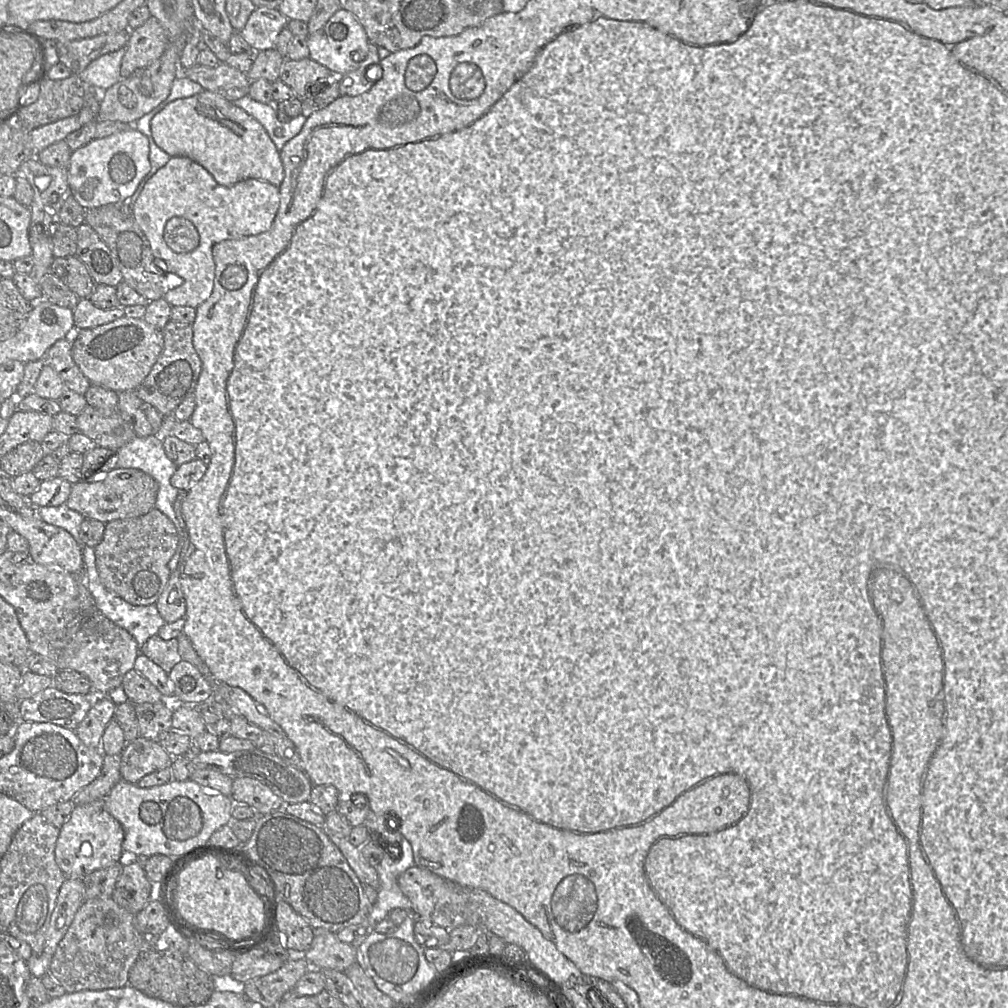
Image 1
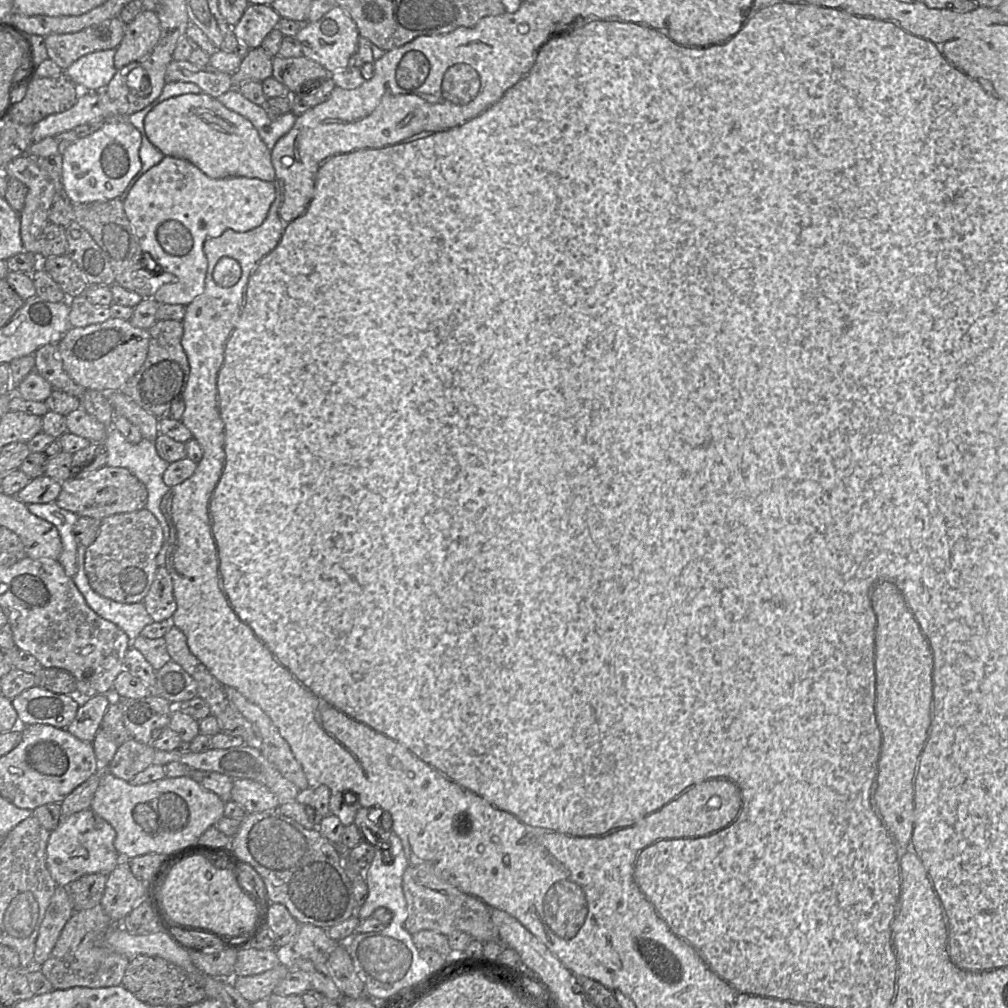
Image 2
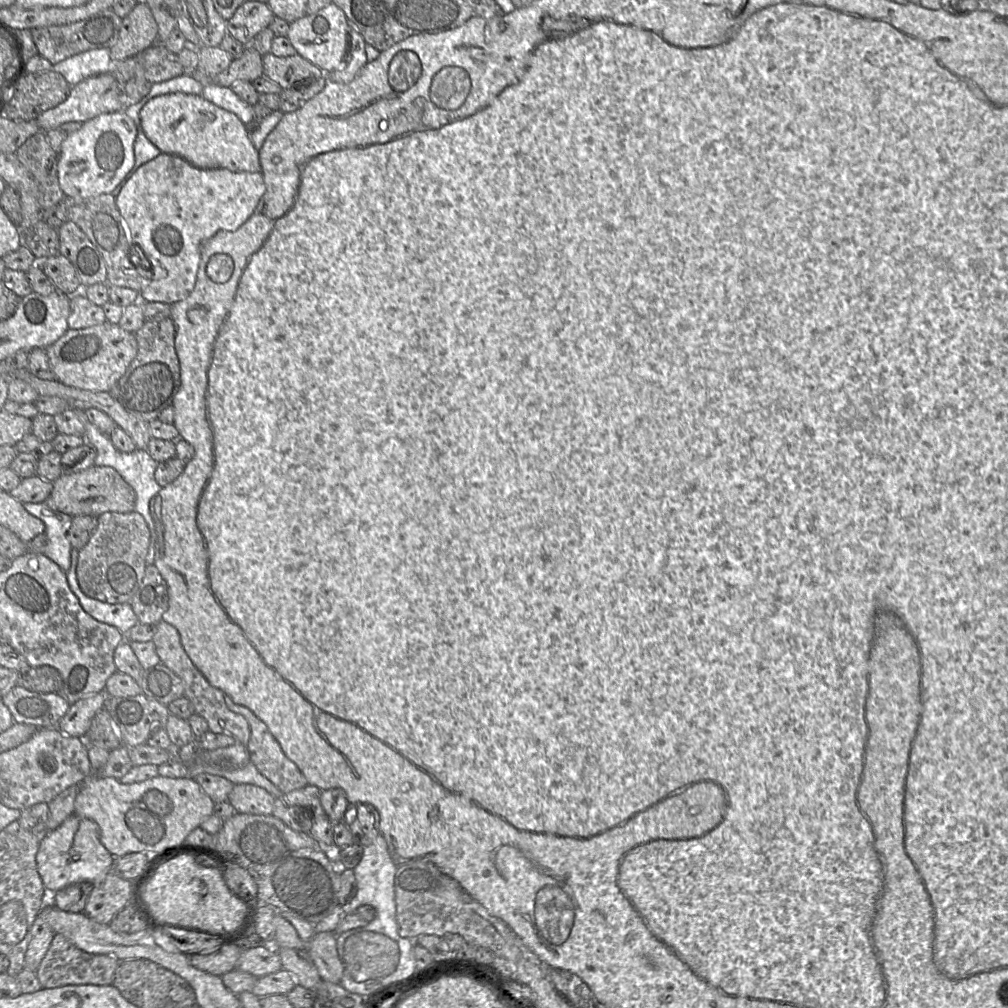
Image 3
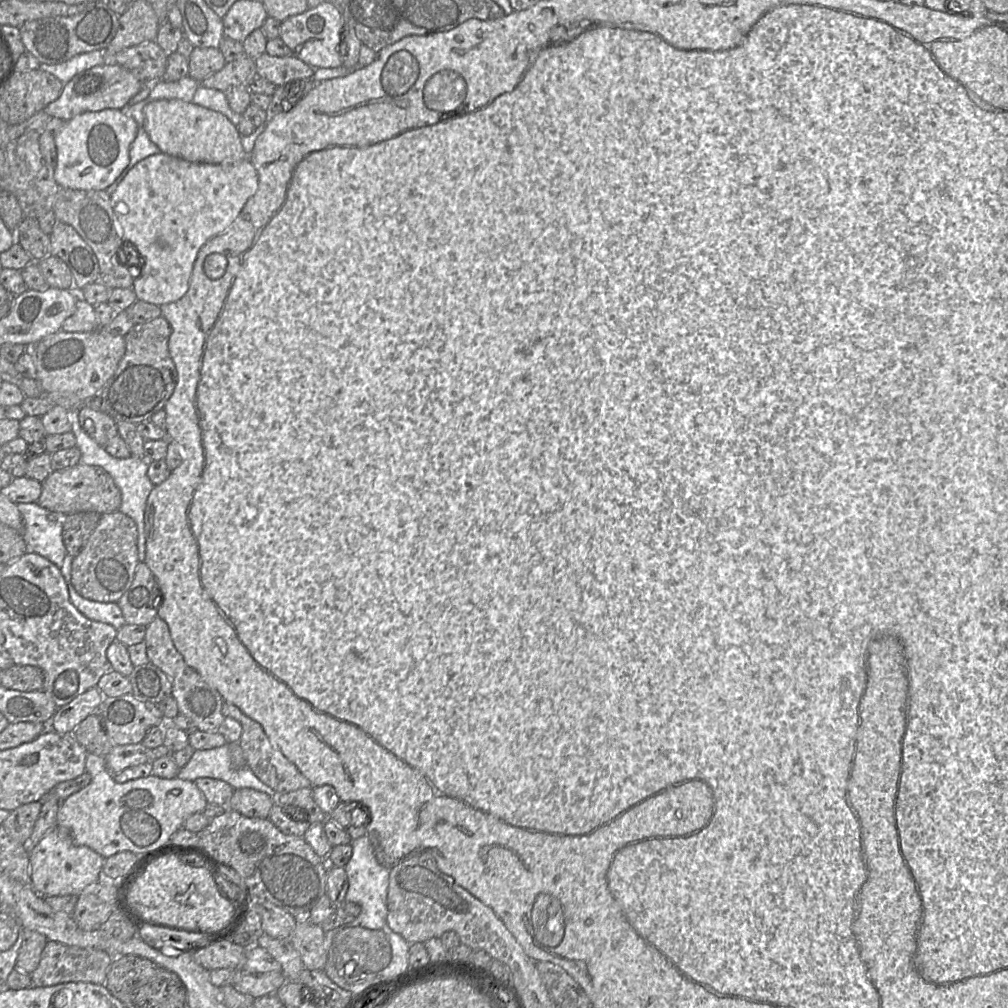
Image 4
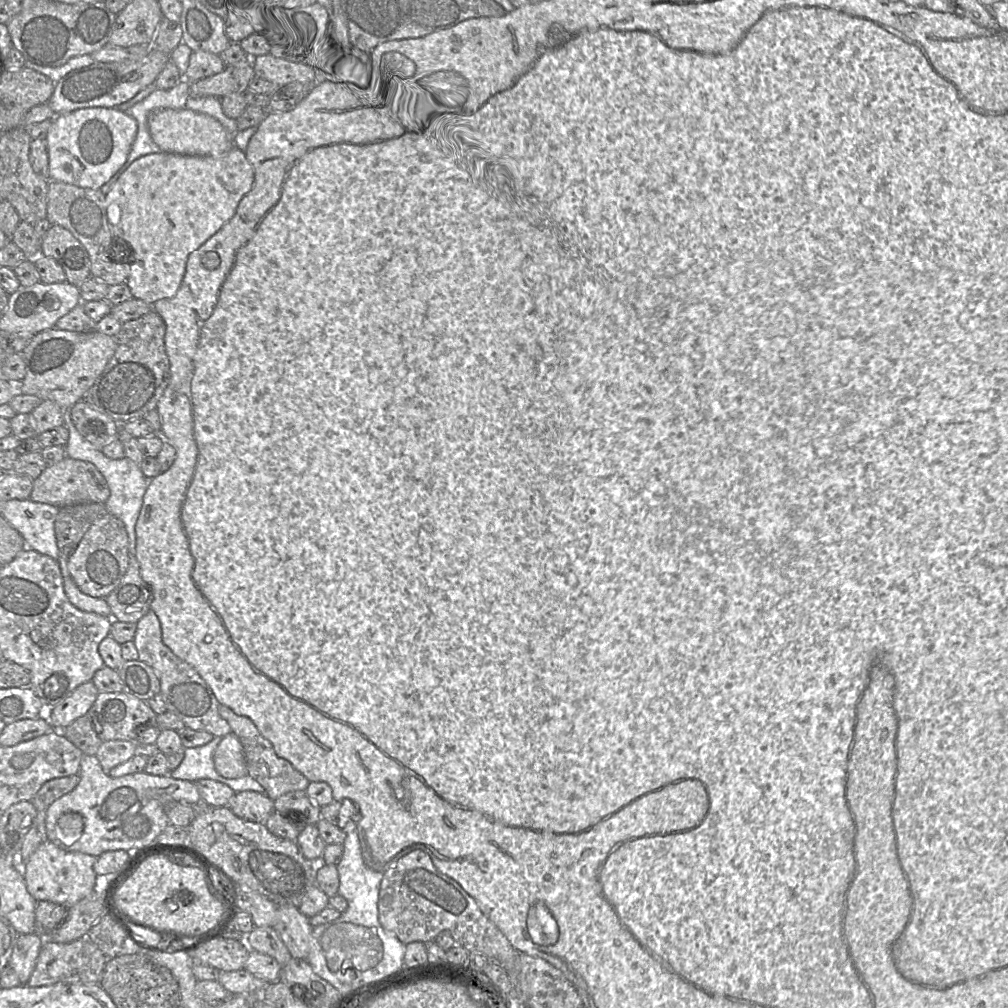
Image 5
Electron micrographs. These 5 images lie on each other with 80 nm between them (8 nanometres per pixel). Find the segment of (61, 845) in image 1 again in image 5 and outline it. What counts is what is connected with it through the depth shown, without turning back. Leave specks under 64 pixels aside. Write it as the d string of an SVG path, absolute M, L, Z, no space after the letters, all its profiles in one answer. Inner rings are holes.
M45 840L22 869L27 891L37 902L48 901L69 909L92 893L97 876L93 868L96 859L97 857L85 853L66 851Z

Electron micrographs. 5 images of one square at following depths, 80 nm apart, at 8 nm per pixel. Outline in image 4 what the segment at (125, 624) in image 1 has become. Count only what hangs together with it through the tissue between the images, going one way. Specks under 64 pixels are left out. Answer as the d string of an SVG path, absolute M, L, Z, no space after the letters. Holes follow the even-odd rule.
M66 554L60 567L66 582L71 603L88 619L113 626L116 630L126 624L122 611L116 602L102 603L83 598L75 590L71 580L71 564L73 556Z

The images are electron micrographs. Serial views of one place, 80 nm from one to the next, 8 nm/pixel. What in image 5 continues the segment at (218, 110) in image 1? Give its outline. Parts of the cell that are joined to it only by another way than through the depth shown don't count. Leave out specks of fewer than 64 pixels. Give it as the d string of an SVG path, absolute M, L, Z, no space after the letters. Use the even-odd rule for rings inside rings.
M156 109L148 116L152 140L162 152L189 156L221 156L234 146L233 136L214 117L184 109Z

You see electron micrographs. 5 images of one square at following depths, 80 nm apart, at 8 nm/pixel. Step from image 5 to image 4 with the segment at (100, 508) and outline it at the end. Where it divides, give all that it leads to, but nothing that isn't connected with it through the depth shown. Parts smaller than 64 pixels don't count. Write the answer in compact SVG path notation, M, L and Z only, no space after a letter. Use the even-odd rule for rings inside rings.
M78 512L69 514L62 528L62 538L69 555L75 557L83 548L96 528L101 514L96 512Z

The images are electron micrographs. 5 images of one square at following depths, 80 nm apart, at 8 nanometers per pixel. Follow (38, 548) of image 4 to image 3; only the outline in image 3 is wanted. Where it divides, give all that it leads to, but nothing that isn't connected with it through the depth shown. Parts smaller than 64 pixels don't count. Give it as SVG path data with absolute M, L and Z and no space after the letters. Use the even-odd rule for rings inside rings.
M22 503L25 510L40 519L46 530L47 542L41 552L67 573L71 566L72 546L68 539L68 530L72 517L50 509L43 503Z

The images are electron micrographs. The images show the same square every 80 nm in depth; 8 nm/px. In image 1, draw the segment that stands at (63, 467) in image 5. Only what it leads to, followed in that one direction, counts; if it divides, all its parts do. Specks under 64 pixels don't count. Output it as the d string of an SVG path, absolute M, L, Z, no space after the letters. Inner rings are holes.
M116 468L99 477L72 484L65 504L84 518L96 519L106 524L147 514L155 506L158 489L157 481L145 472L134 468Z

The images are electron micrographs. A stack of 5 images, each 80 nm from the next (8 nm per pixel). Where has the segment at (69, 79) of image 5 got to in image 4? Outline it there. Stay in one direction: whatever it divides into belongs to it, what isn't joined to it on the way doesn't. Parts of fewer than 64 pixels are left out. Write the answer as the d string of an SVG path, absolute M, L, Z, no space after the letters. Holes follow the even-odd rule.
M119 65L95 66L67 82L61 96L45 107L44 111L53 118L70 120L85 112L121 110L141 90L142 85L143 82L136 75Z

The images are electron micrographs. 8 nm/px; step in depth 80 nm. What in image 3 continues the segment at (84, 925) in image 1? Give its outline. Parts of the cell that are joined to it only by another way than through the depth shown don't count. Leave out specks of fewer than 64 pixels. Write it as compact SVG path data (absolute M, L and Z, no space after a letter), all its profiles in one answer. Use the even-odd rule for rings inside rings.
M55 934L50 947L36 970L42 988L67 985L112 985L120 961L108 955L90 954L77 948L64 935Z

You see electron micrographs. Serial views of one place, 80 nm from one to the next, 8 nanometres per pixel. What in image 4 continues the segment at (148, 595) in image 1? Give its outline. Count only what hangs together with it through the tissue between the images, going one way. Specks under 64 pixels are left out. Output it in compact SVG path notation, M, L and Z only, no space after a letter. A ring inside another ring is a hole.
M115 511L103 513L81 551L71 564L72 584L83 598L117 602L132 584L138 563L138 529L129 516Z

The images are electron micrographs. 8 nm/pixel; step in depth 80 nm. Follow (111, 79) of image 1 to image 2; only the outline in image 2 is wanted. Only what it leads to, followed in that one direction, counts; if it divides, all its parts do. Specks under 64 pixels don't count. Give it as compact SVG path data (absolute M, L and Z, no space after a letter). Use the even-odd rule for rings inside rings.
M115 50L96 51L82 56L64 70L82 92L103 91L116 74Z

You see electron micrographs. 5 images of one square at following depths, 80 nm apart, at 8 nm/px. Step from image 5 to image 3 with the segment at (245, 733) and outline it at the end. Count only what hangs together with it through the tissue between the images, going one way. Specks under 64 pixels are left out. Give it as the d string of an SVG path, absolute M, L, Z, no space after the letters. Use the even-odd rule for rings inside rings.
M224 696L227 707L242 715L249 724L250 738L246 748L250 762L270 780L282 793L287 793L308 785L308 781L298 766L283 752L279 742L267 725L250 709Z

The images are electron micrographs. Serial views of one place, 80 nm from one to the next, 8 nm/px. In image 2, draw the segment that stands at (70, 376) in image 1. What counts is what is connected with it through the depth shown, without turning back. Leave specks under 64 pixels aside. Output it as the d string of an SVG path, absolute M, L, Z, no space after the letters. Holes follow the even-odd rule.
M57 343L40 347L33 356L35 359L34 371L47 380L54 390L76 397L80 397L85 392L86 388L76 384L64 370L58 354Z

